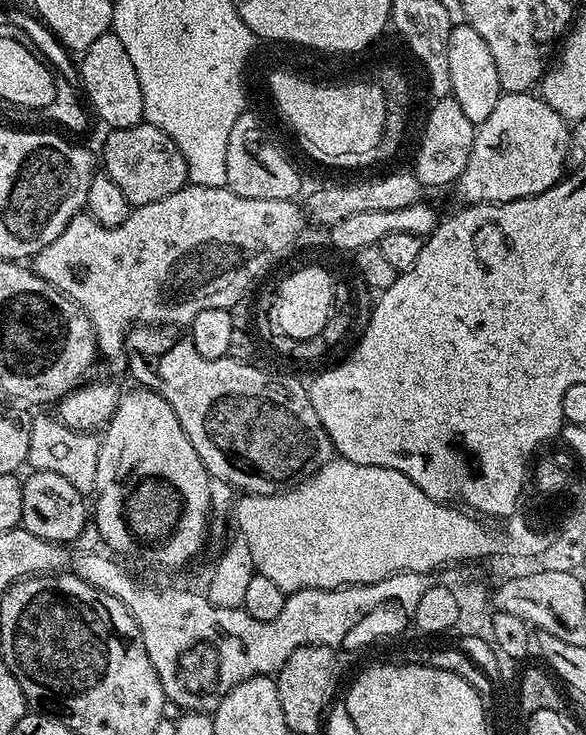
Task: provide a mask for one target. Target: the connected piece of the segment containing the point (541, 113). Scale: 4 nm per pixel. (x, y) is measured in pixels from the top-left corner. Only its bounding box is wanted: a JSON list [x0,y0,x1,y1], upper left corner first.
[458,92,570,204]

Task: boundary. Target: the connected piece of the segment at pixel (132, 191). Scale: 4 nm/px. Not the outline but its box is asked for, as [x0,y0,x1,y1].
[103,122,189,208]

